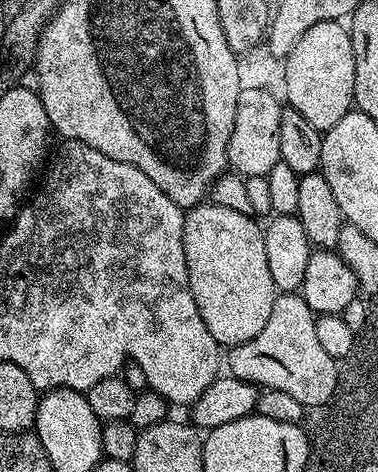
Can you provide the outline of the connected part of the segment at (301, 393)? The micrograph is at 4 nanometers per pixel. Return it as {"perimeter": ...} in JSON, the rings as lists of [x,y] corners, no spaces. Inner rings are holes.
{"perimeter":[[[301,293],[275,294],[272,314],[269,315],[264,329],[260,329],[260,333],[256,333],[252,341],[244,341],[229,348],[228,363],[229,359],[229,374],[254,383],[260,389],[288,393],[296,397],[296,401],[300,401],[306,409],[318,406],[321,408],[328,404],[337,388],[338,363],[332,357],[328,357],[328,352],[320,346],[320,341],[316,337],[316,312],[308,305],[308,301],[304,301]]]}

